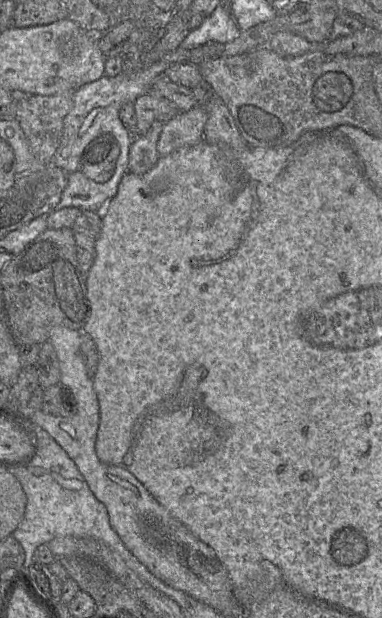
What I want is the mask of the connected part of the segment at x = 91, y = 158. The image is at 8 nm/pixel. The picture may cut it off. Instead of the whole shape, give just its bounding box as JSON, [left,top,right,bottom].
[77,134,120,182]

